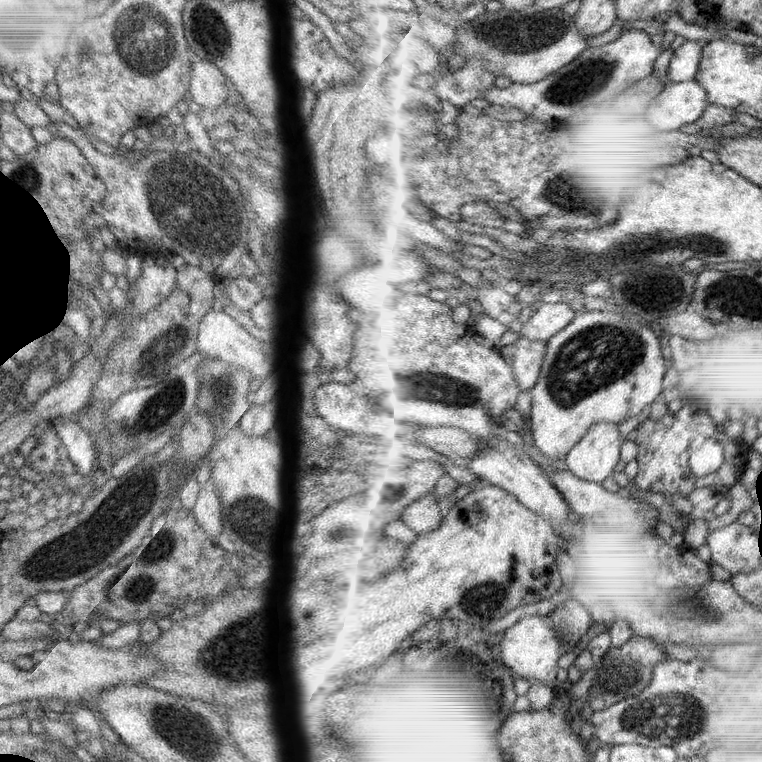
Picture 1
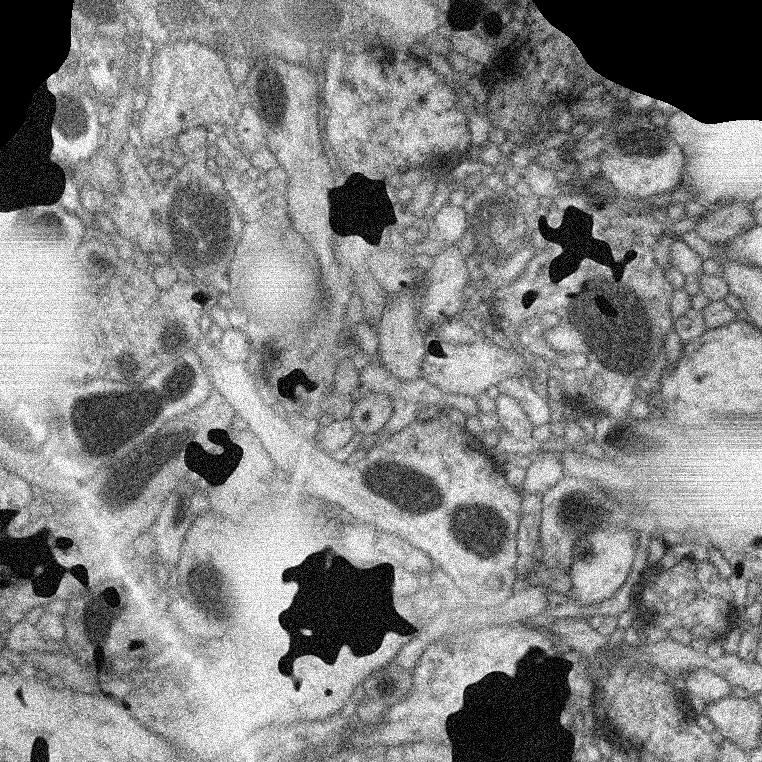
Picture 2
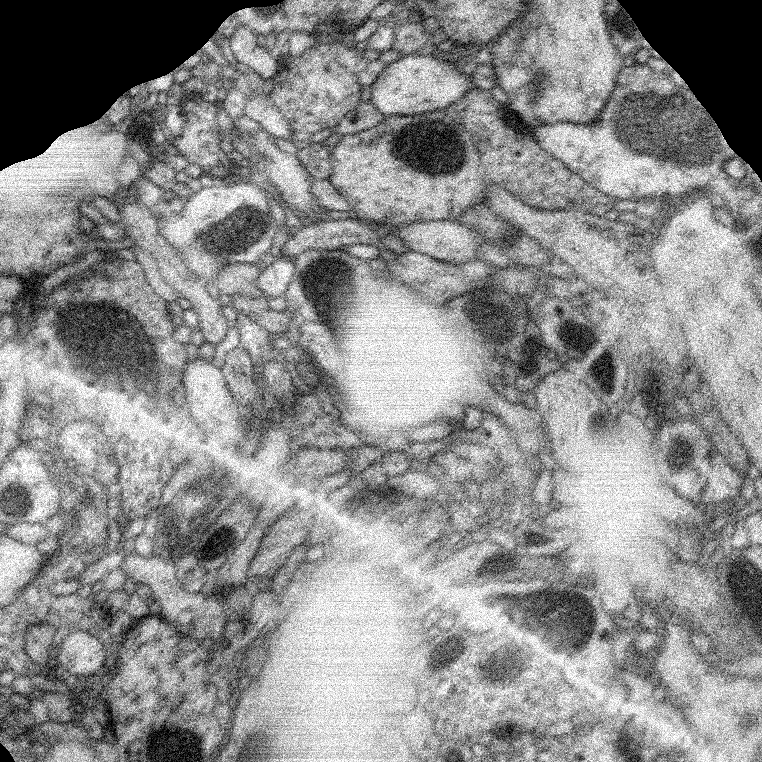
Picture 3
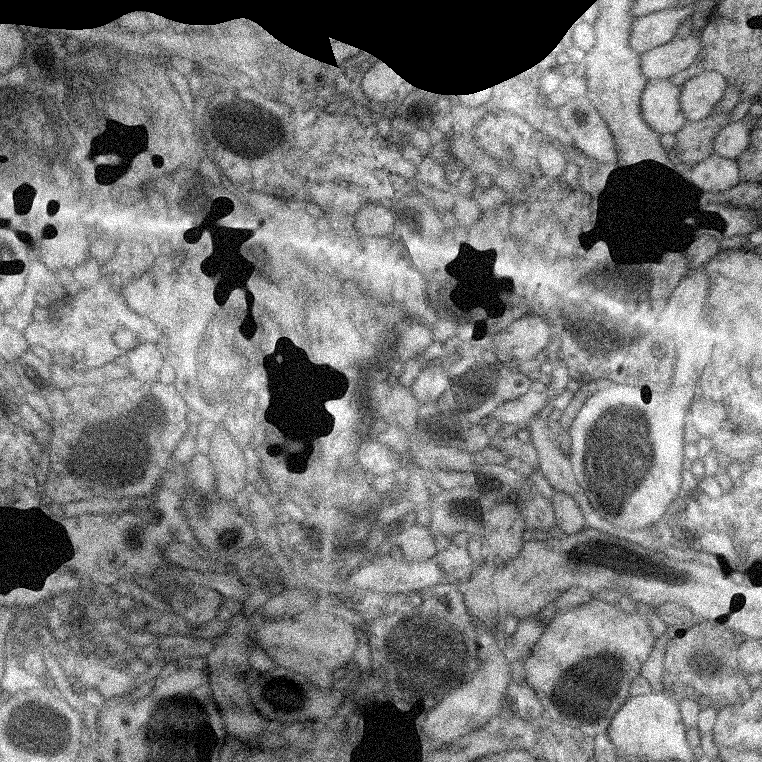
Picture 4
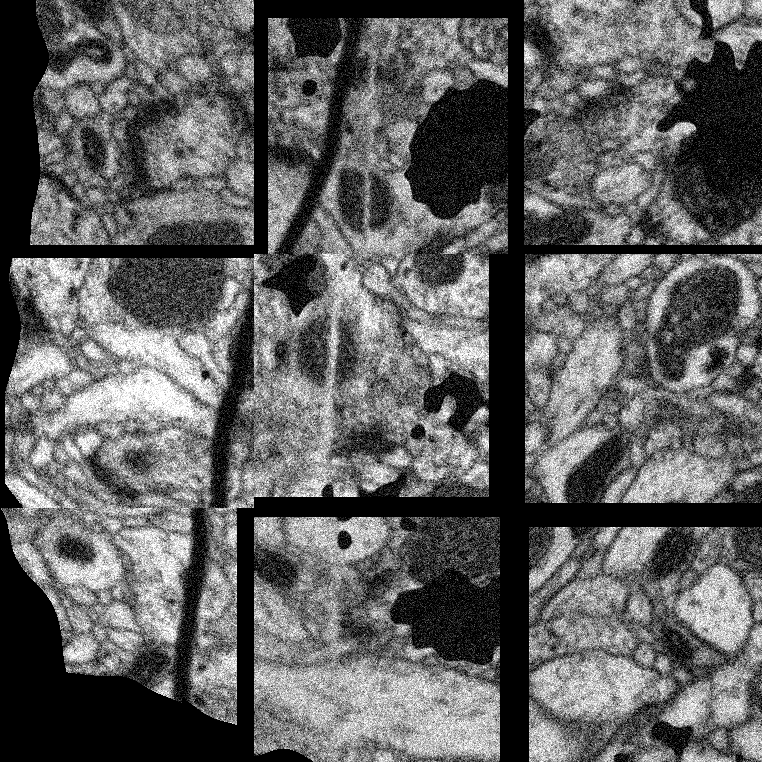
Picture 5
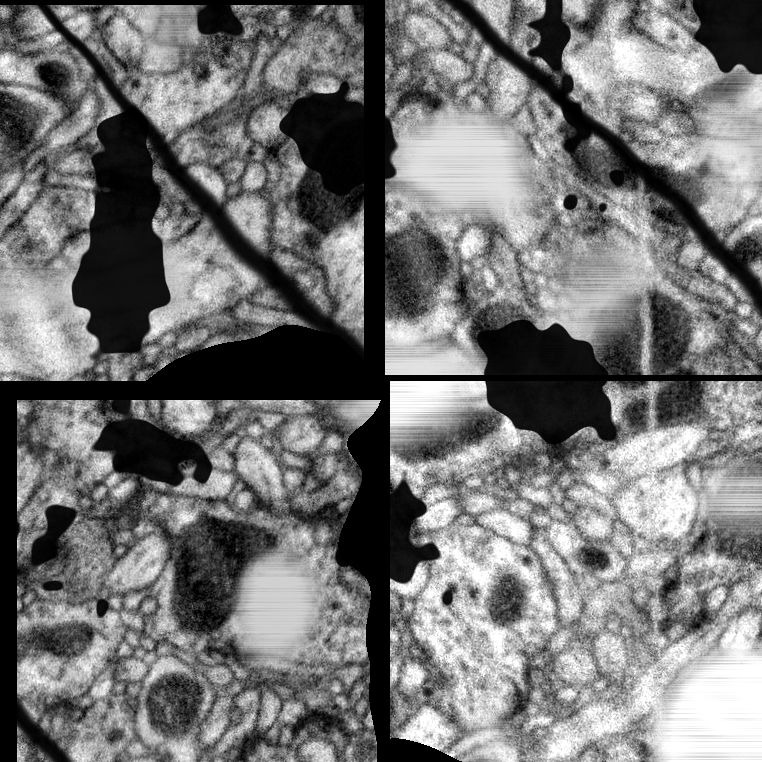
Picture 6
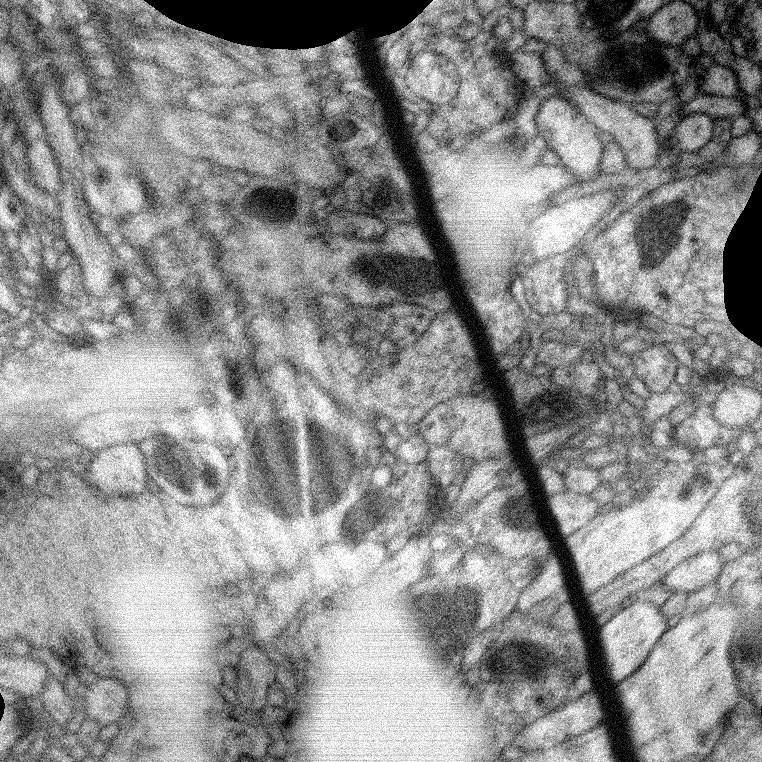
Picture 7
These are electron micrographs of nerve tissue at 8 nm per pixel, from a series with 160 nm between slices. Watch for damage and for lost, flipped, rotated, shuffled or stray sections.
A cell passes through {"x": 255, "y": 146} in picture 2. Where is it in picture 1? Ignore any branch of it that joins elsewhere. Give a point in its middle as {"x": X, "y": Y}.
{"x": 206, "y": 87}

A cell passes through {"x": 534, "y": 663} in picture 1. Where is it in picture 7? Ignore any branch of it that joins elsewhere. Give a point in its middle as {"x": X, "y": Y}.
{"x": 620, "y": 648}

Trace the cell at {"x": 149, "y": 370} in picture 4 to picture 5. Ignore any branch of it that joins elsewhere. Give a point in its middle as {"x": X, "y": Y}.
{"x": 243, "y": 177}

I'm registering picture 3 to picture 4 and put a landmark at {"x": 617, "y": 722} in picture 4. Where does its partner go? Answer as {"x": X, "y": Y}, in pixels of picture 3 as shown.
{"x": 416, "y": 107}

